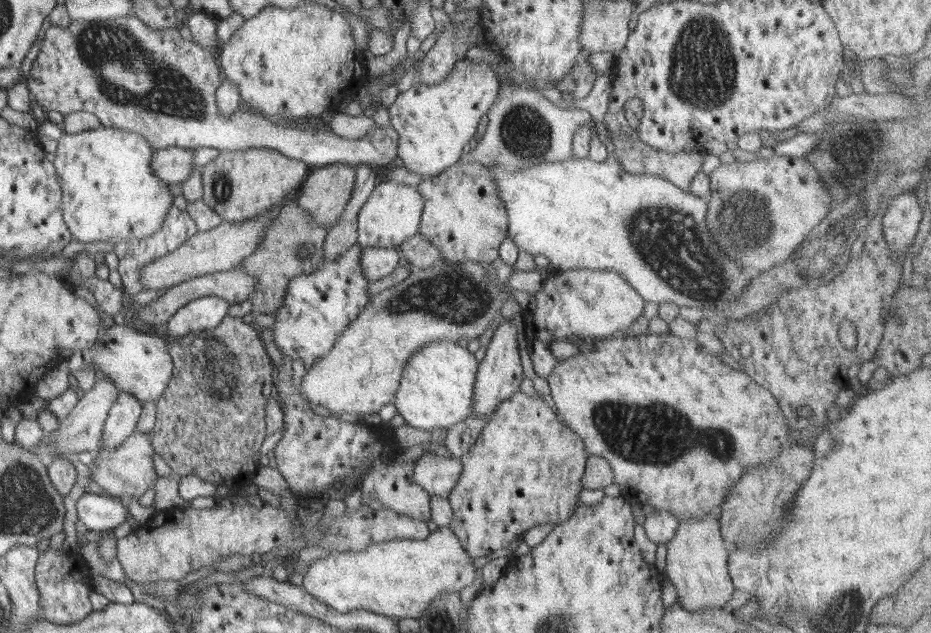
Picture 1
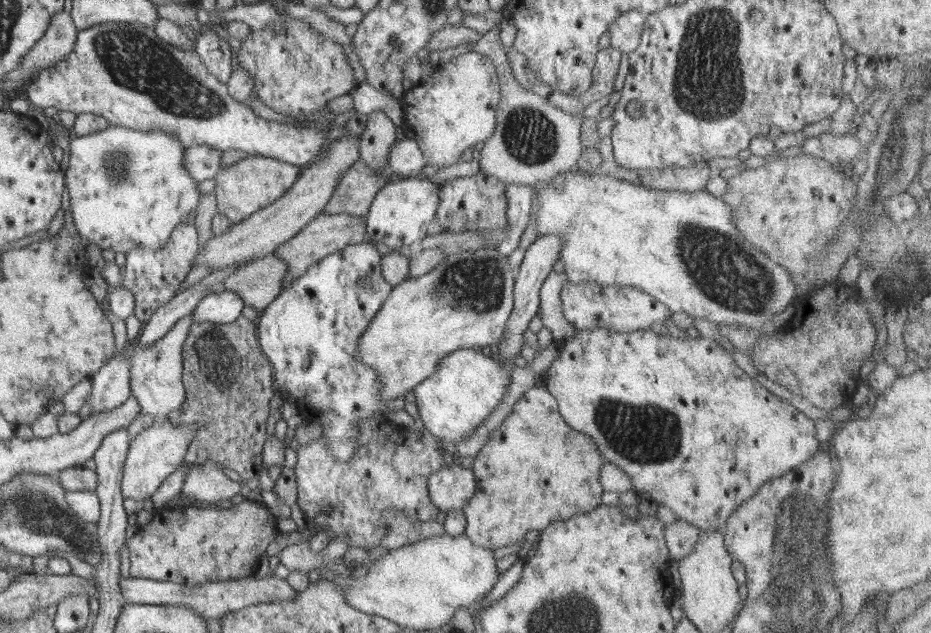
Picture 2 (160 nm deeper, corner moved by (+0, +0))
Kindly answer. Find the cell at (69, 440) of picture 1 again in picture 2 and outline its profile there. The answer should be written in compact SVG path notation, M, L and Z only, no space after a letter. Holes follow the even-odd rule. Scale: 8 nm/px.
M130 343L110 363L93 374L93 387L89 396L92 414L119 407L131 395Z

